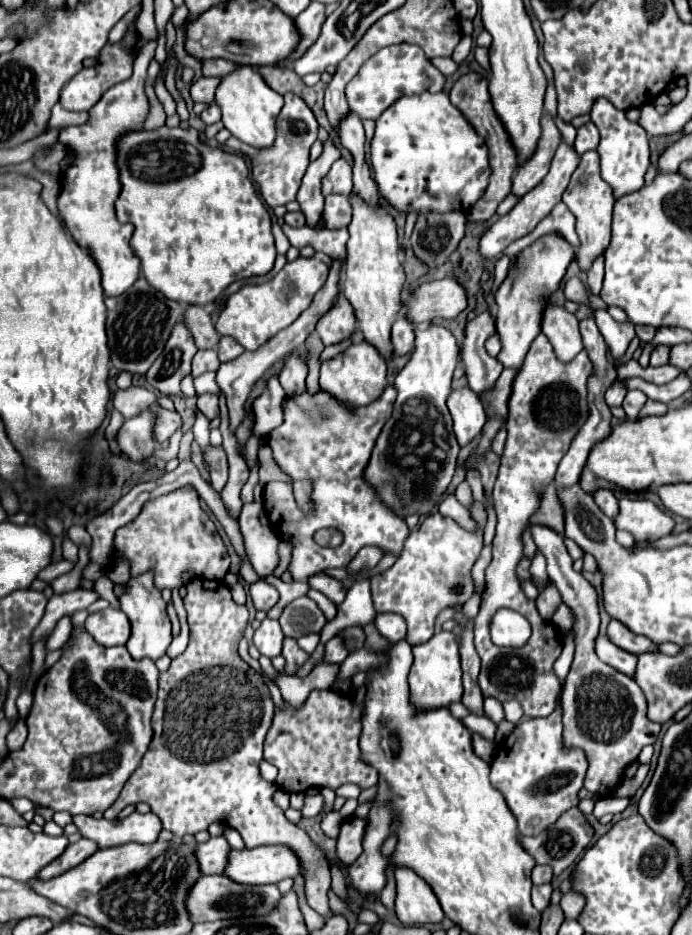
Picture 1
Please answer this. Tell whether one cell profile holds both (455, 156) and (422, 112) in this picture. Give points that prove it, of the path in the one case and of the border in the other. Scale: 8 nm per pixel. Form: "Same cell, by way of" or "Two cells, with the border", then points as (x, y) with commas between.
Same cell, by way of (434, 139)

